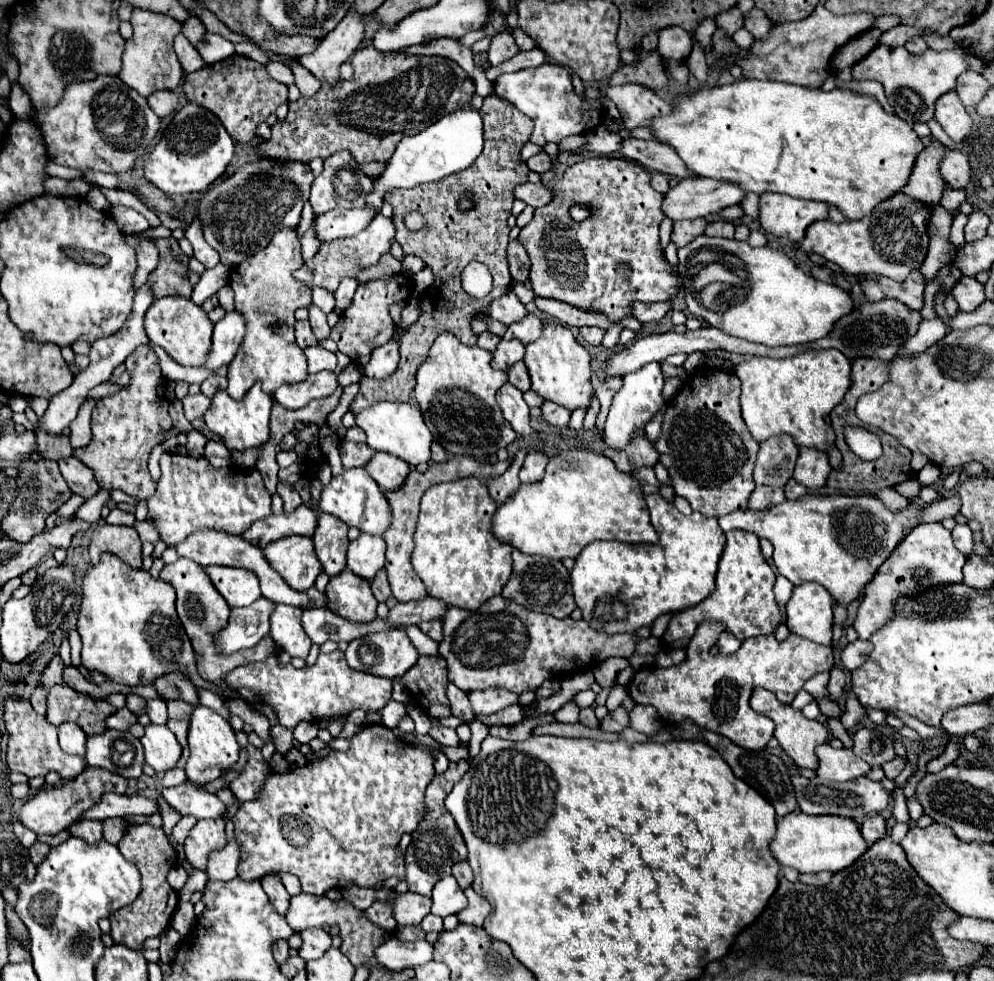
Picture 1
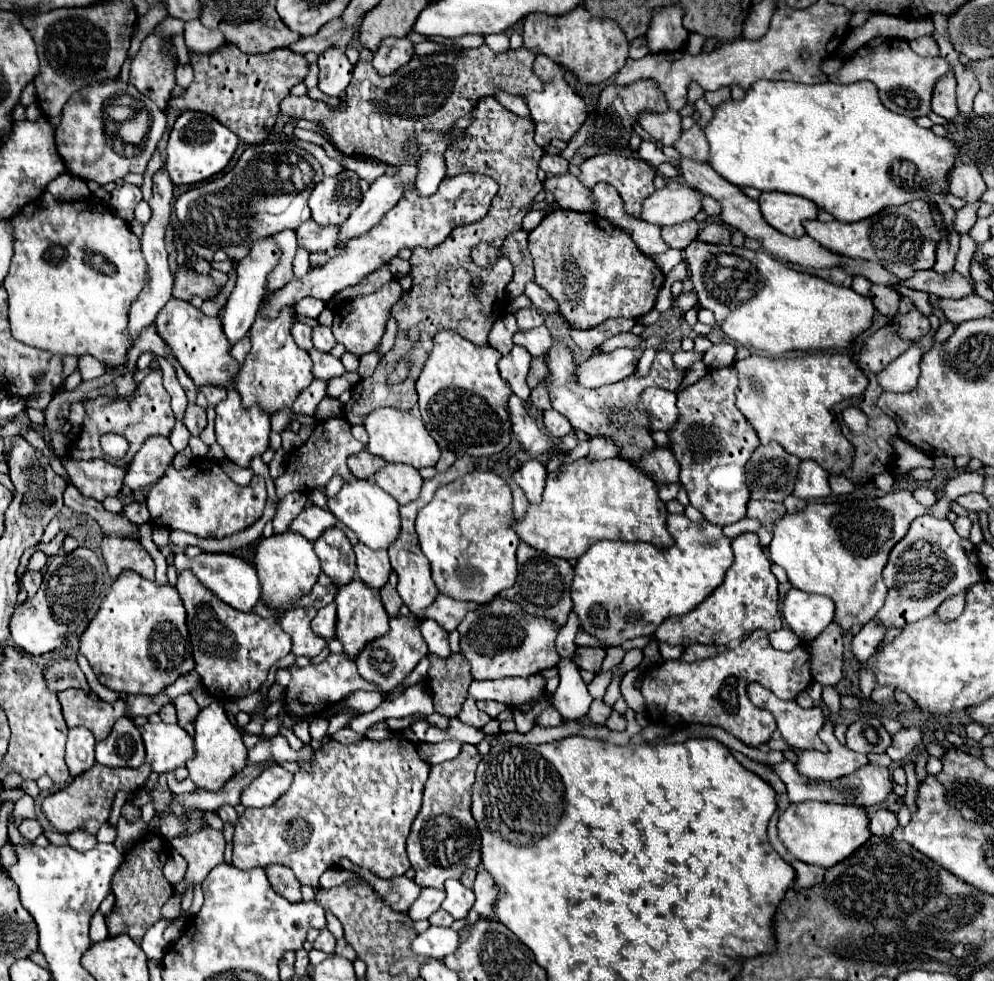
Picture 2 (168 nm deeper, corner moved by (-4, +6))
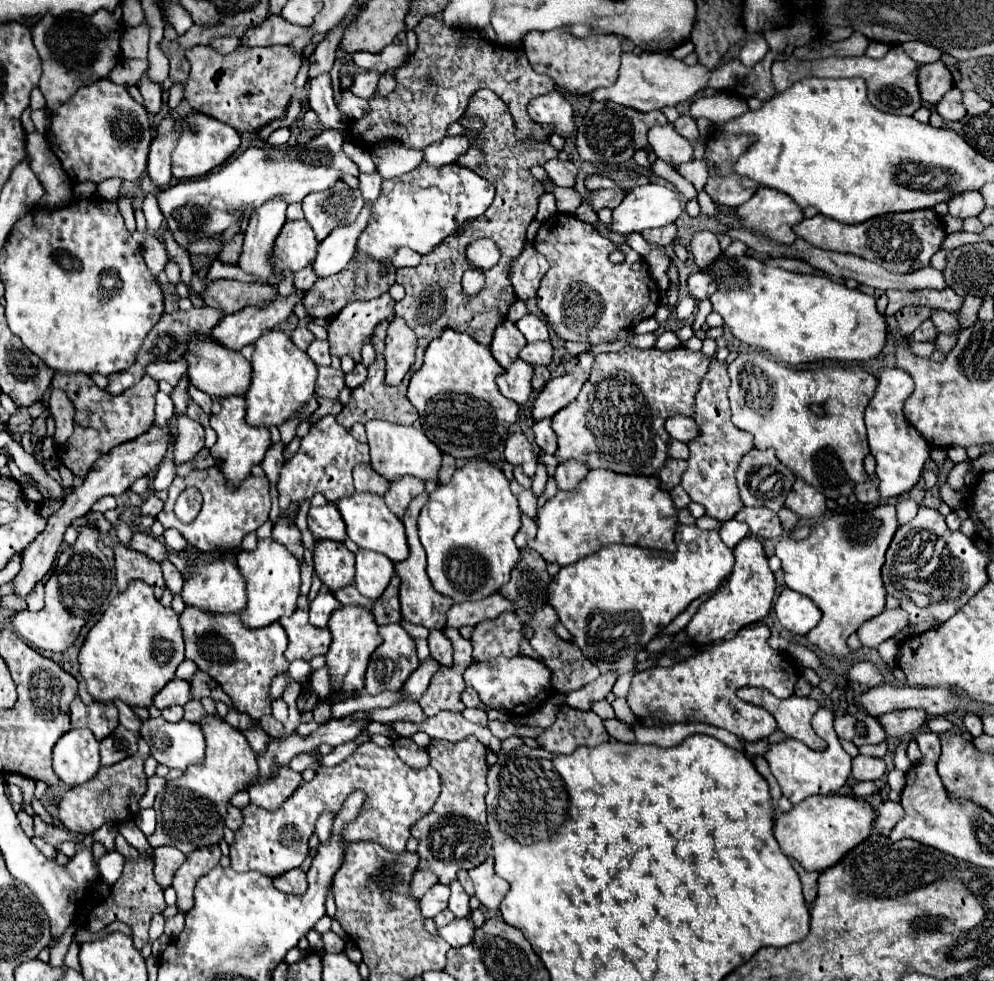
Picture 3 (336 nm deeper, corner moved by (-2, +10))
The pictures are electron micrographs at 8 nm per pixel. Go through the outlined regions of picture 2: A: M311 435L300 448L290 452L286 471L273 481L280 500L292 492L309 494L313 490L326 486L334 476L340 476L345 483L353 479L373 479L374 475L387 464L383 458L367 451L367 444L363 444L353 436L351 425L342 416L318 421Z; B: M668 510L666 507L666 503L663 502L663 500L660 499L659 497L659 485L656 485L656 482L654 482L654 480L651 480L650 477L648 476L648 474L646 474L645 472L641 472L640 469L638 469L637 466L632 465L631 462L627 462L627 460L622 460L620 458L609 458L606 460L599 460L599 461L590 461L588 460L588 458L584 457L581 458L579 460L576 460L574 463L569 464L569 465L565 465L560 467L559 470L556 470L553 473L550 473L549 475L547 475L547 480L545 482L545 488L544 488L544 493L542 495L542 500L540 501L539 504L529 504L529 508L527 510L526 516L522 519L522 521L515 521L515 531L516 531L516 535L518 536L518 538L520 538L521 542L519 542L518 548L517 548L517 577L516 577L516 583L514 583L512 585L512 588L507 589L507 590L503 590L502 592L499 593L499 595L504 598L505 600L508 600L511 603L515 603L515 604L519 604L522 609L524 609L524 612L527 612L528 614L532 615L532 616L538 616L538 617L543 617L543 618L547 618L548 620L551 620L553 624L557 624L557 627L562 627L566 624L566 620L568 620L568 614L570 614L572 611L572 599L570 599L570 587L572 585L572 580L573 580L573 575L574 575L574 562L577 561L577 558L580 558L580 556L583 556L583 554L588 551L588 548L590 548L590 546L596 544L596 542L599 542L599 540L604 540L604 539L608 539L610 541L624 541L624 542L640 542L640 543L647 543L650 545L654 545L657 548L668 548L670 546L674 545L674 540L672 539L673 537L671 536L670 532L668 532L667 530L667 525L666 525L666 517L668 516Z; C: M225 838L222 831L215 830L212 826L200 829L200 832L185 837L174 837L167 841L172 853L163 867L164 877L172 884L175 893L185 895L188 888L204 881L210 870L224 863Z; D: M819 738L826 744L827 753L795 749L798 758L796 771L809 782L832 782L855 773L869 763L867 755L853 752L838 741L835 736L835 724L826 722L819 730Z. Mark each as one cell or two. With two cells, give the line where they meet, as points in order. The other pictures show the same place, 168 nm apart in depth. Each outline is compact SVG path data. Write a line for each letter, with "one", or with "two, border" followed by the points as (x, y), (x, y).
A: two, border (366, 451), (358, 451), (346, 461), (347, 468), (353, 478)
B: two, border (521, 542), (523, 541), (540, 551), (572, 562)
C: two, border (172, 852), (177, 852), (186, 863), (183, 876), (174, 886)
D: one

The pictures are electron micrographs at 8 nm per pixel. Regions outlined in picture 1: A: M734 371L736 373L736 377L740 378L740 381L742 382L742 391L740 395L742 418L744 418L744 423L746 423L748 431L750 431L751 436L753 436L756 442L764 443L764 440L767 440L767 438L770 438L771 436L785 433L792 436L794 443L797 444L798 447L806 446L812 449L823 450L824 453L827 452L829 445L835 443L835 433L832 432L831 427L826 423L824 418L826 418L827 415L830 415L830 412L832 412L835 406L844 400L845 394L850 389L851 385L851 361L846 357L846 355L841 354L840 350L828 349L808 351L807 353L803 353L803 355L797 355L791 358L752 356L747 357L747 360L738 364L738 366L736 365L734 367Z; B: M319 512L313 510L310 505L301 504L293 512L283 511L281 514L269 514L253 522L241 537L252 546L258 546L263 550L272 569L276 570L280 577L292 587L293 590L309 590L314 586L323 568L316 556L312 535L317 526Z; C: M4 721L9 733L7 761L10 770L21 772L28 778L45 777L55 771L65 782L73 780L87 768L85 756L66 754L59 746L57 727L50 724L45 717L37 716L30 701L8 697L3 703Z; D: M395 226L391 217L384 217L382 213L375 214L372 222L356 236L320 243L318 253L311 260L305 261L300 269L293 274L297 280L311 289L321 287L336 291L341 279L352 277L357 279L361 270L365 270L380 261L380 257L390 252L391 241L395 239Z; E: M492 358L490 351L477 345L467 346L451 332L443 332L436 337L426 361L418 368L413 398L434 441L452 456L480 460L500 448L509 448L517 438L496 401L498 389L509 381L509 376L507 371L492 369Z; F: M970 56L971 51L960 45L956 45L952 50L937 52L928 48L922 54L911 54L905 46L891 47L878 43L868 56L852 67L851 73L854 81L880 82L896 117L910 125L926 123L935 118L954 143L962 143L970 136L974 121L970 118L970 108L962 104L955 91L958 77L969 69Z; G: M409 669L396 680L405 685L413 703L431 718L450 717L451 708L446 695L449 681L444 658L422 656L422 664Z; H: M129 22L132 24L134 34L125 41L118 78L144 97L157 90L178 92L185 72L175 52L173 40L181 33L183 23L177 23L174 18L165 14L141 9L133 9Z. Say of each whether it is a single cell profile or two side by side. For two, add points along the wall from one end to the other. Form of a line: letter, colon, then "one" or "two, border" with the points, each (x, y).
A: one
B: two, border (310, 537), (300, 534), (280, 537), (272, 541), (263, 551)
C: one
D: one
E: one
F: two, border (954, 91), (947, 91), (935, 102), (934, 117)
G: one
H: one

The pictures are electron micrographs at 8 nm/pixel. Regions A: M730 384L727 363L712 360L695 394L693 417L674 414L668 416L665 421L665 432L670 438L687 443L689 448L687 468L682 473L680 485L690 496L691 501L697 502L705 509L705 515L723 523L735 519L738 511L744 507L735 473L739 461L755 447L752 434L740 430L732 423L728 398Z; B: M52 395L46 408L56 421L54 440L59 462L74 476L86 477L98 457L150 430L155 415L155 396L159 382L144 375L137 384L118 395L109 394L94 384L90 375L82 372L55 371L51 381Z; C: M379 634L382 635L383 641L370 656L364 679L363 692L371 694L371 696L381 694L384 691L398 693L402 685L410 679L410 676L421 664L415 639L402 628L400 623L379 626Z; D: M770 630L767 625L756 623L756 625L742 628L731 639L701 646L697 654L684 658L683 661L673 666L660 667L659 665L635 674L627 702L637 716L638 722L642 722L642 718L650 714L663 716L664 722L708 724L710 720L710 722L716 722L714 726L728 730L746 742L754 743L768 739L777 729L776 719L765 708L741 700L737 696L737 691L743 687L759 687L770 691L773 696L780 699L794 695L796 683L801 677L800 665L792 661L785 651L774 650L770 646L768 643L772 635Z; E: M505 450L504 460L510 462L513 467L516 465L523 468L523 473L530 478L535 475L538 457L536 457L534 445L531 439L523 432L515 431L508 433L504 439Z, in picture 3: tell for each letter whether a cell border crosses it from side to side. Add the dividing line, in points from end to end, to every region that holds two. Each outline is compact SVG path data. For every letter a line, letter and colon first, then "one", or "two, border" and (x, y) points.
A: two, border (693, 417), (692, 419), (696, 423), (698, 432), (686, 442)
B: two, border (53, 389), (59, 388), (70, 400), (74, 409), (72, 432), (62, 443), (57, 445)
C: one
D: one
E: one

